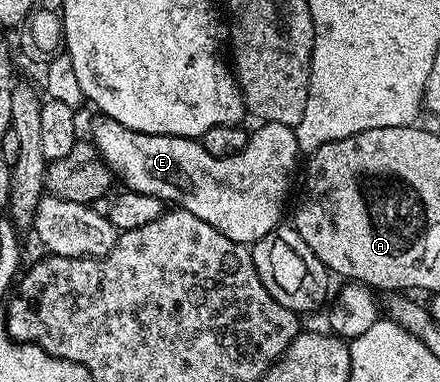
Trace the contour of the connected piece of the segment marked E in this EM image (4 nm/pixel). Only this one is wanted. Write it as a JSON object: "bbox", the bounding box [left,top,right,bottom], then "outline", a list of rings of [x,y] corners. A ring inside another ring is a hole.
{"bbox":[90,117,301,246],"outline":[[[98,117],[97,122],[93,126],[93,130],[90,134],[91,142],[96,146],[100,152],[100,156],[104,159],[104,162],[110,169],[112,169],[114,175],[125,182],[124,187],[128,191],[141,194],[151,194],[152,197],[158,197],[162,200],[162,203],[179,207],[187,210],[191,214],[195,214],[197,218],[202,218],[203,221],[219,230],[225,237],[231,238],[237,244],[244,244],[246,246],[252,245],[261,237],[265,237],[271,229],[280,225],[281,214],[285,206],[285,200],[289,194],[291,188],[291,182],[295,174],[295,168],[299,158],[301,158],[301,151],[298,146],[298,138],[296,129],[284,126],[282,123],[260,123],[256,131],[253,130],[249,135],[247,146],[239,154],[229,155],[227,158],[215,158],[214,155],[208,154],[201,142],[194,137],[179,136],[179,135],[153,135],[143,134],[142,132],[131,130],[130,127],[123,126],[122,123],[115,122],[114,119],[109,117]]]}

